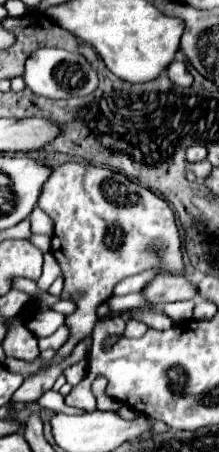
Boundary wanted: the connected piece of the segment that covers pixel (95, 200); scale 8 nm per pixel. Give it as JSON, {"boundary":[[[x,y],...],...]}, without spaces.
{"boundary":[[[66,162],[66,164],[58,166],[52,172],[52,176],[46,180],[40,200],[38,200],[38,206],[54,222],[50,252],[58,260],[58,264],[64,272],[64,280],[66,280],[60,298],[76,304],[74,314],[64,318],[64,326],[70,330],[70,336],[62,344],[62,348],[56,352],[56,356],[50,360],[54,364],[68,358],[68,354],[72,354],[74,346],[92,334],[94,324],[98,322],[96,315],[98,306],[112,296],[112,290],[120,280],[124,280],[132,274],[144,272],[148,268],[164,268],[164,272],[184,272],[180,238],[178,238],[178,228],[174,222],[172,208],[168,206],[166,200],[156,196],[152,190],[130,182],[120,172],[114,172],[114,170],[102,168],[102,166],[94,166],[88,162]]]}

